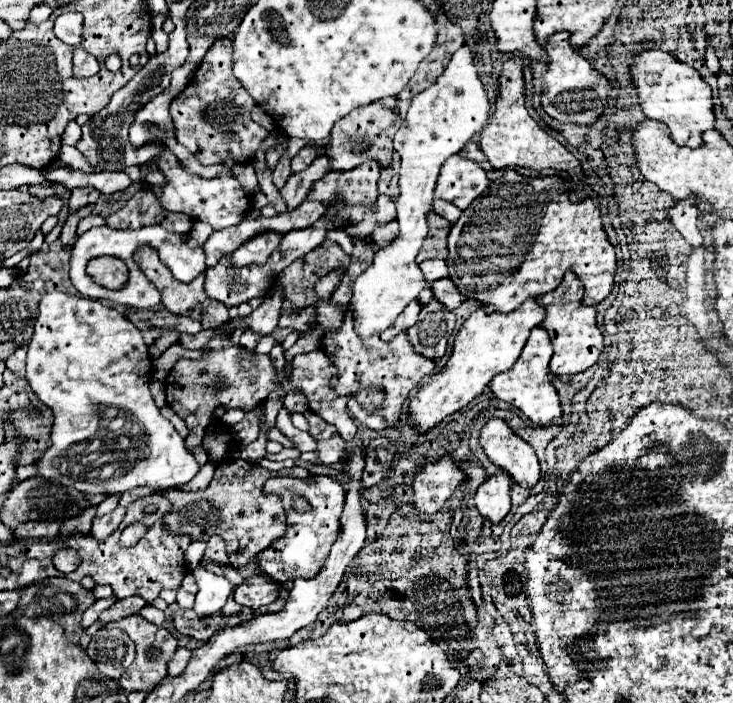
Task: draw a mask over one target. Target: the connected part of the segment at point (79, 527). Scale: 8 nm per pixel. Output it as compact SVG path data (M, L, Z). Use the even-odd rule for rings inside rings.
M89 507L89 509L85 509L83 513L79 513L77 517L71 517L71 519L67 519L67 521L63 521L63 523L61 523L61 529L59 529L59 537L65 539L65 537L69 537L73 531L89 533L91 521L93 521L93 517L95 517L95 511L97 511L95 507Z

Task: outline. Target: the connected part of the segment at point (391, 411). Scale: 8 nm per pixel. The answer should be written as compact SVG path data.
M345 321L345 325L341 325L341 329L337 329L337 333L329 333L329 337L325 337L321 347L339 371L339 375L333 377L333 387L337 393L351 397L367 387L379 387L385 391L383 407L379 407L375 411L365 411L363 407L359 407L357 401L349 401L349 411L353 413L353 417L373 431L381 431L385 427L397 425L403 403L407 401L409 393L419 385L419 381L425 375L429 375L435 369L435 361L429 361L429 359L413 353L413 347L409 345L405 333L399 333L389 343L381 341L379 335L361 341L357 337L357 333L353 333L353 321Z

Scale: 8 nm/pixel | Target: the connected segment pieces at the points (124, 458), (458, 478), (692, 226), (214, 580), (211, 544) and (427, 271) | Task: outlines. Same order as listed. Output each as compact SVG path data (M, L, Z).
M45 293L39 303L35 333L27 351L27 379L33 393L53 409L53 445L37 461L41 477L59 481L85 493L123 493L135 487L161 487L189 483L199 473L199 463L185 447L183 437L159 413L149 393L151 359L141 331L119 311L79 295Z
M449 455L437 463L427 463L413 483L415 507L427 515L437 513L447 503L451 493L463 483L463 479L463 471L459 471Z
M693 199L675 201L675 205L667 211L667 219L673 223L673 227L683 235L683 239L689 245L701 245L703 237L697 229L697 215L699 209L693 205Z
M198 565L192 570L193 577L197 579L199 585L199 593L195 599L195 611L201 615L213 615L219 613L227 601L227 597L231 595L233 587L225 577L219 577Z
M213 535L207 541L207 551L205 551L205 563L215 561L215 563L225 563L227 565L227 553L225 553L225 541L217 535Z
M427 259L427 261L423 261L423 263L419 265L419 269L423 271L423 275L425 275L425 279L427 279L429 283L433 283L435 279L443 279L443 277L449 275L447 263L441 261L441 259Z

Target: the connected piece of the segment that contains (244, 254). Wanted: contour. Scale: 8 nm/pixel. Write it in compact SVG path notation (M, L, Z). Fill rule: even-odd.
M259 233L253 239L241 243L241 247L231 253L231 259L233 259L235 267L253 265L253 263L255 265L267 263L271 253L279 247L281 237L283 237L281 233Z

